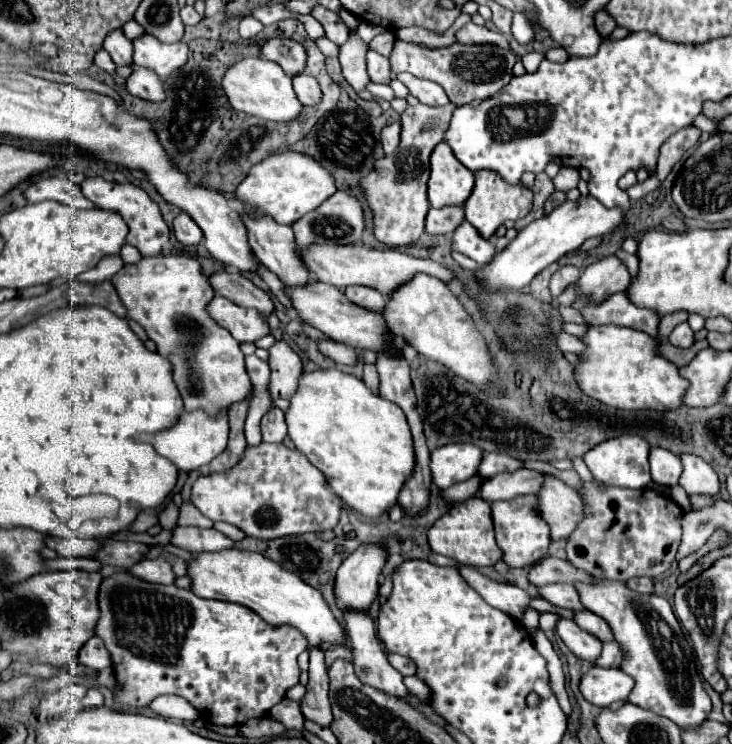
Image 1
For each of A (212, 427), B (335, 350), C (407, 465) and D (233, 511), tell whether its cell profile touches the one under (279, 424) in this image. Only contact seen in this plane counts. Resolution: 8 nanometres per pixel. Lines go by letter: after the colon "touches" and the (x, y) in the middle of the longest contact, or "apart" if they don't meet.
A: apart
B: apart
C: touches (286, 423)
D: touches (271, 442)

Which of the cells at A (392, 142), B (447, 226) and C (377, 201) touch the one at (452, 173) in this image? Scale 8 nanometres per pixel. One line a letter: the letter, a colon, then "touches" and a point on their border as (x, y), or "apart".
A: apart
B: touches (446, 206)
C: touches (429, 171)

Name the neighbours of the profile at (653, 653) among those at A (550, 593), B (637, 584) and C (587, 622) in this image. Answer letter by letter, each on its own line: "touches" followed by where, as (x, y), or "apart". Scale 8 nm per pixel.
A: touches (580, 598)
B: touches (636, 590)
C: touches (605, 620)

